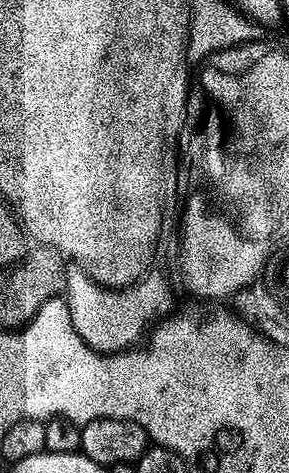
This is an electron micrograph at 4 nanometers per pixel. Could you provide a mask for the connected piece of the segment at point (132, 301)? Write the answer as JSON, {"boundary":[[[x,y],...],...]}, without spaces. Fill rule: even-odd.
{"boundary":[[[79,270],[66,273],[69,279],[65,302],[69,310],[69,320],[77,335],[86,346],[98,354],[112,355],[118,348],[136,340],[146,328],[148,320],[154,320],[168,306],[168,290],[160,278],[149,278],[133,289],[108,292],[98,284],[92,284]]]}

